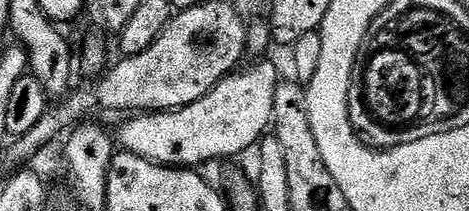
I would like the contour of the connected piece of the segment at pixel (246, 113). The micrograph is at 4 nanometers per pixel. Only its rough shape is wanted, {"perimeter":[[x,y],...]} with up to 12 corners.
{"perimeter":[[260,59],[181,109],[129,116],[155,165],[236,157],[269,132],[282,74]]}

